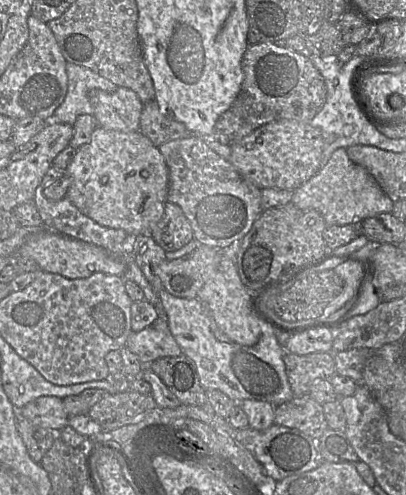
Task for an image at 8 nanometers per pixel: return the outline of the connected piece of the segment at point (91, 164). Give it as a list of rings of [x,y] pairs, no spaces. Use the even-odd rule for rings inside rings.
[[[97,126],[90,141],[77,149],[65,172],[71,178],[66,197],[101,226],[144,235],[163,216],[169,187],[168,167],[159,148],[139,130],[122,132]]]

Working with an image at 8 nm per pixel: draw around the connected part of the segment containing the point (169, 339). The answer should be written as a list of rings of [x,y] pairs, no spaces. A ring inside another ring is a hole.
[[[159,316],[151,325],[127,338],[125,347],[138,356],[144,365],[162,357],[182,355],[182,350],[173,337],[167,320]]]

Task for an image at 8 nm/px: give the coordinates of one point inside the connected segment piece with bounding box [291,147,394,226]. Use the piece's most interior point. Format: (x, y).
(343, 192)

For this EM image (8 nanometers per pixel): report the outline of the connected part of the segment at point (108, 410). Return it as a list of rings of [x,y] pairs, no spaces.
[[[124,391],[107,394],[88,410],[103,432],[141,422],[147,413],[157,407],[151,394]]]

